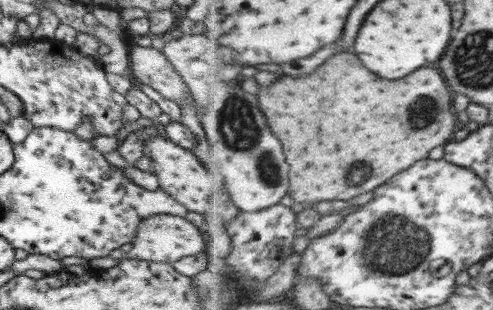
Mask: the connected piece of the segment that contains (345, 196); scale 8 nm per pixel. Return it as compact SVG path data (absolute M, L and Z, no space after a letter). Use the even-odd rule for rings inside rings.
M350 52L344 54L336 54L334 58L330 58L324 66L320 66L316 72L312 72L308 78L294 78L294 76L284 76L280 78L276 84L272 86L264 86L260 92L262 98L262 110L266 110L266 116L270 118L270 126L274 126L274 132L282 138L282 142L286 142L286 154L290 158L292 164L292 196L296 198L297 207L304 207L304 202L326 202L326 200L352 200L360 194L372 192L378 186L382 186L384 182L388 182L392 176L397 176L401 172L412 168L416 162L430 158L430 152L438 146L445 146L454 142L454 134L464 128L462 118L458 118L458 110L454 110L454 90L450 90L450 82L446 78L446 74L442 74L440 70L434 68L422 68L416 74L410 74L410 78L402 78L402 80L386 80L382 76L378 76L376 72L372 72L370 68L364 66L364 62Z

